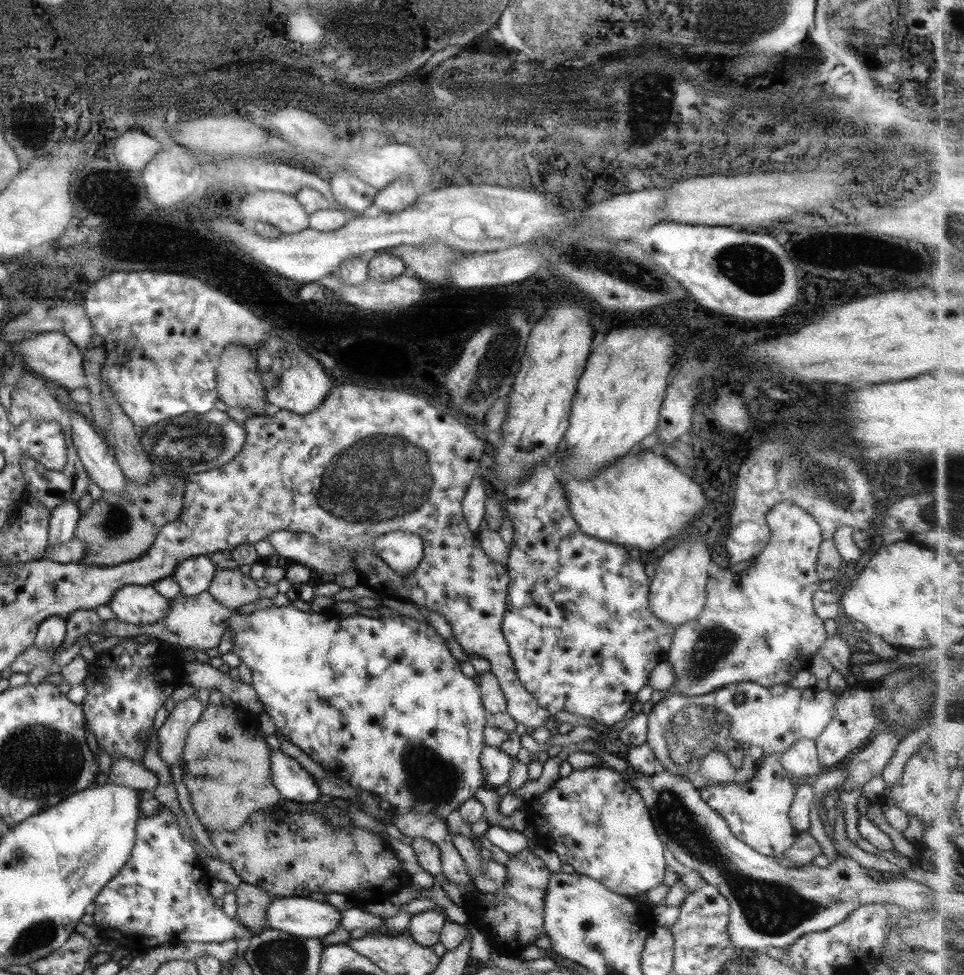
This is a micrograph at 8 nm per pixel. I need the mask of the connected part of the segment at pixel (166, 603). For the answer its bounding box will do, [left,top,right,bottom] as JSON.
[106,585,171,625]

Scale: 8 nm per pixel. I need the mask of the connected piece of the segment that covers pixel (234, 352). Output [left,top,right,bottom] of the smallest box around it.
[216,341,266,415]

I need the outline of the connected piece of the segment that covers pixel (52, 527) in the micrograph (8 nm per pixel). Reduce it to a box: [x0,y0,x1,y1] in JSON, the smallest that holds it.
[48,499,81,545]

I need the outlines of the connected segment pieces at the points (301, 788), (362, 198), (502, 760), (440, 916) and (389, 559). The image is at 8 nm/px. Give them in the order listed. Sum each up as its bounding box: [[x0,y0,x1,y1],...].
[[270,749,320,803],[329,172,378,212],[479,744,512,791],[407,910,447,947],[372,531,423,576]]

